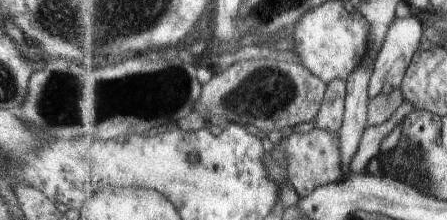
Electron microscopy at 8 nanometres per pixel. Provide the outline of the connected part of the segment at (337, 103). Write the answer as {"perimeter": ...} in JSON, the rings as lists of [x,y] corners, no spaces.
{"perimeter":[[[335,79],[330,83],[323,109],[315,123],[317,129],[341,131],[346,122],[348,87],[347,79]]]}

